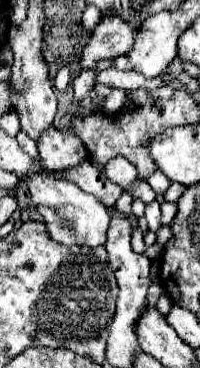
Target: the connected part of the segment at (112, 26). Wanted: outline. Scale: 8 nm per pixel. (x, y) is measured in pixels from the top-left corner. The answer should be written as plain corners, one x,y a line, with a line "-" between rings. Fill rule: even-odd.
120,16
104,18
92,32
92,38
82,52
82,58
80,58
82,68
90,70
98,60
124,56
134,46
134,38
138,30
140,26
132,26

